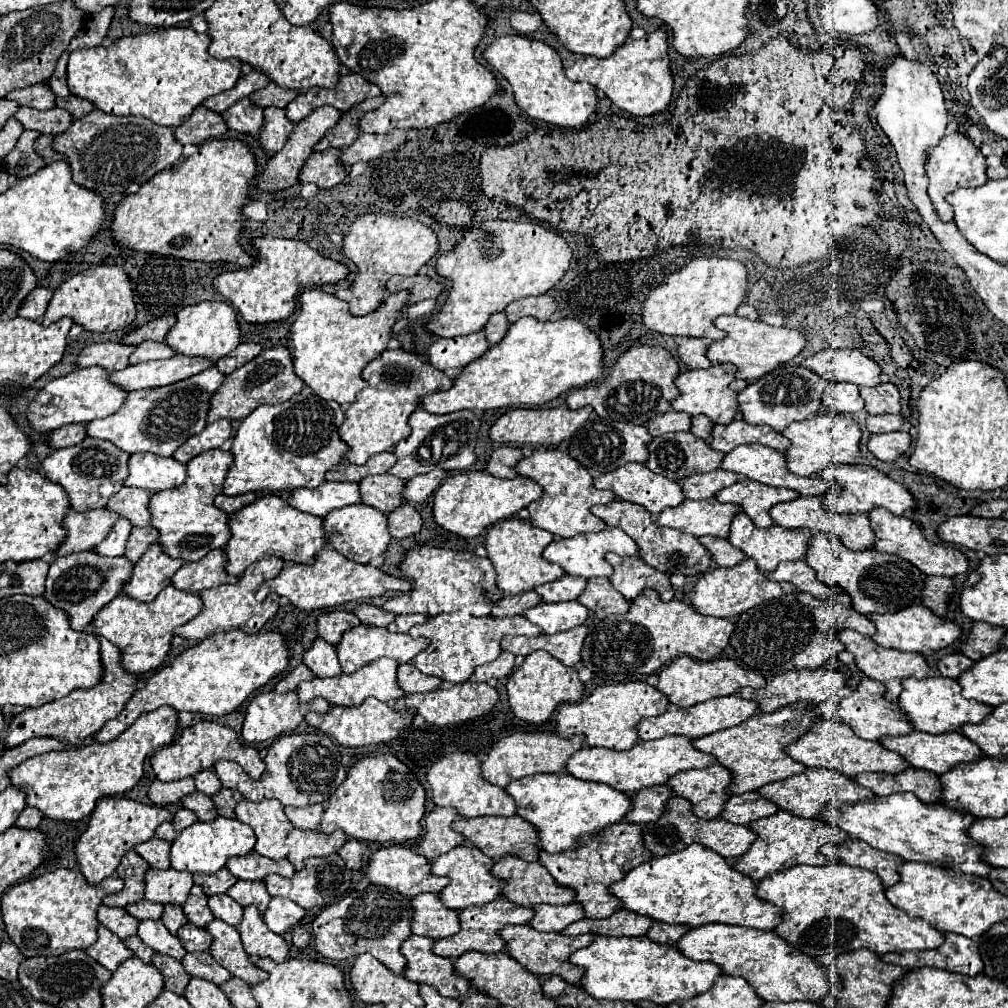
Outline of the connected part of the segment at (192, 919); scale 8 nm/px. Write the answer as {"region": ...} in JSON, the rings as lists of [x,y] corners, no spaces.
{"region":[[[193,885],[189,891],[189,899],[183,905],[183,913],[189,919],[189,923],[197,925],[197,927],[205,927],[207,923],[213,921],[213,915],[207,907],[207,897],[201,891],[199,885]]]}

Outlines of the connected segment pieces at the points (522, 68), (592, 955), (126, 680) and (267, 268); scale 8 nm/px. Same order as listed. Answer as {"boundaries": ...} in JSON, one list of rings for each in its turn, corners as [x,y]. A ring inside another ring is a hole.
{"boundaries":[[[[521,35],[499,37],[483,51],[483,59],[509,81],[519,111],[529,119],[553,123],[557,127],[581,127],[597,107],[595,87],[583,81],[569,81],[563,75],[561,57],[543,41]]],[[[597,935],[591,945],[575,951],[569,963],[581,967],[585,973],[581,977],[581,989],[595,999],[609,1001],[653,1001],[657,1005],[669,1005],[673,1001],[695,997],[707,989],[711,989],[715,977],[719,977],[719,967],[713,963],[695,963],[675,949],[675,945],[659,945],[649,941],[647,937],[601,937]]],[[[99,639],[99,641],[101,641],[99,653],[101,653],[101,665],[103,665],[101,681],[89,689],[75,689],[59,701],[45,703],[43,707],[25,709],[25,711],[17,713],[13,717],[13,721],[9,723],[9,729],[5,731],[5,737],[3,737],[3,743],[7,749],[13,749],[33,737],[51,737],[57,741],[71,743],[73,747],[81,747],[83,741],[87,737],[91,737],[95,731],[99,731],[107,719],[115,719],[115,715],[119,715],[119,711],[125,707],[127,699],[135,693],[137,677],[121,671],[119,649],[113,643],[109,643],[107,639]]],[[[259,237],[251,243],[257,249],[257,261],[251,267],[221,273],[213,279],[215,291],[223,295],[243,315],[247,323],[271,323],[287,319],[295,309],[295,299],[301,289],[323,283],[337,283],[349,273],[343,263],[319,255],[317,251],[309,249],[305,241]]]]}

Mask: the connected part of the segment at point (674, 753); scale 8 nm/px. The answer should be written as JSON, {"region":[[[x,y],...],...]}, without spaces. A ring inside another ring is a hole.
{"region":[[[677,735],[677,737],[655,739],[655,741],[639,741],[629,751],[611,751],[605,747],[601,749],[599,747],[581,747],[575,755],[571,755],[571,759],[565,765],[565,771],[569,771],[569,775],[573,775],[575,779],[607,783],[615,787],[617,791],[633,793],[643,787],[661,785],[679,771],[693,769],[693,767],[707,767],[711,763],[713,763],[711,755],[695,751],[691,739]],[[695,763],[705,763],[705,765],[695,765]]]}

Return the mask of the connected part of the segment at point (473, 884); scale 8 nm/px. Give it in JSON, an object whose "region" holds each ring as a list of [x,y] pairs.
{"region":[[[459,845],[455,849],[451,849],[449,853],[441,855],[435,859],[435,863],[431,865],[431,875],[441,875],[441,877],[449,877],[449,885],[439,893],[439,899],[445,907],[449,909],[465,909],[469,905],[481,907],[489,901],[493,901],[495,897],[499,897],[499,887],[503,887],[503,883],[499,883],[489,871],[491,871],[491,863],[493,859],[487,859],[487,855],[483,855],[481,851],[475,851],[473,847],[467,845]]]}

